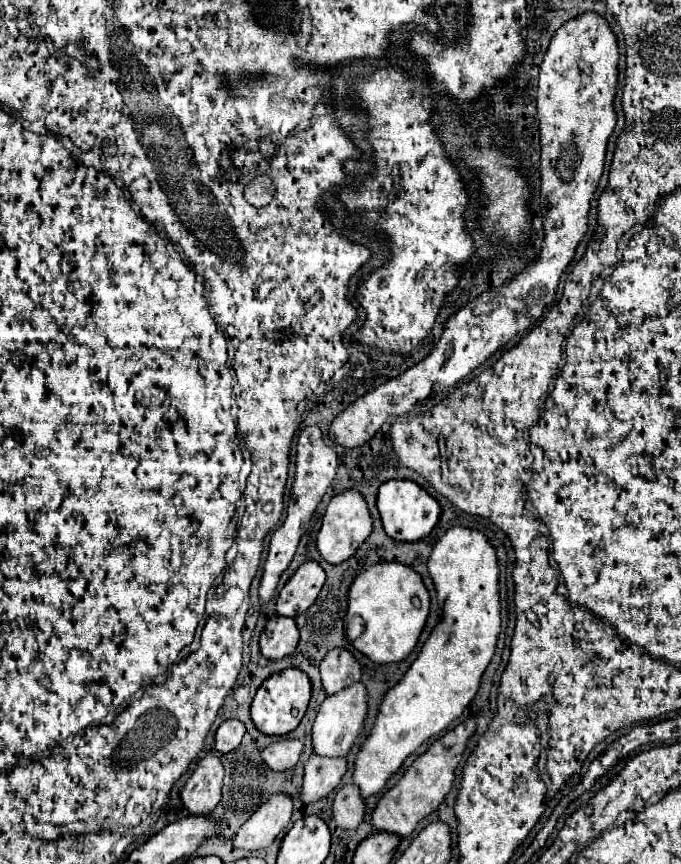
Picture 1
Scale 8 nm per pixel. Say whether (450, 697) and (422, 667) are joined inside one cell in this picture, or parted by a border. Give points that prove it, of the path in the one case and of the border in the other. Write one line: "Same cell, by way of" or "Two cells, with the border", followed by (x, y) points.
Same cell, by way of (439, 681)

